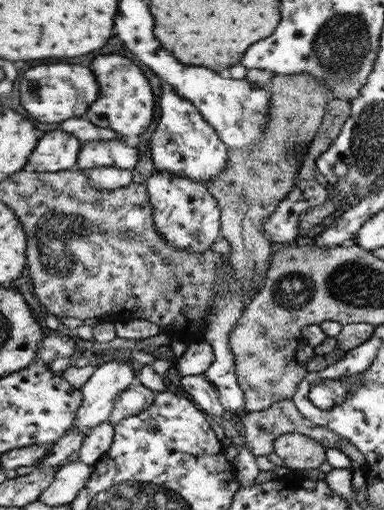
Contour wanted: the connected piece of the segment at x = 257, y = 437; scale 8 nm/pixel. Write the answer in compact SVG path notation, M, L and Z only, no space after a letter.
M282 400L276 404L272 404L270 408L265 409L262 412L250 412L248 415L242 418L242 423L245 427L246 448L258 458L258 456L265 452L272 451L274 449L274 441L278 439L278 436L285 435L286 433L300 433L314 439L320 443L325 449L335 448L350 459L351 468L365 467L366 458L362 453L342 436L338 436L335 432L328 428L324 428L315 424L312 424L308 419L304 418L297 410L294 402L290 400Z

